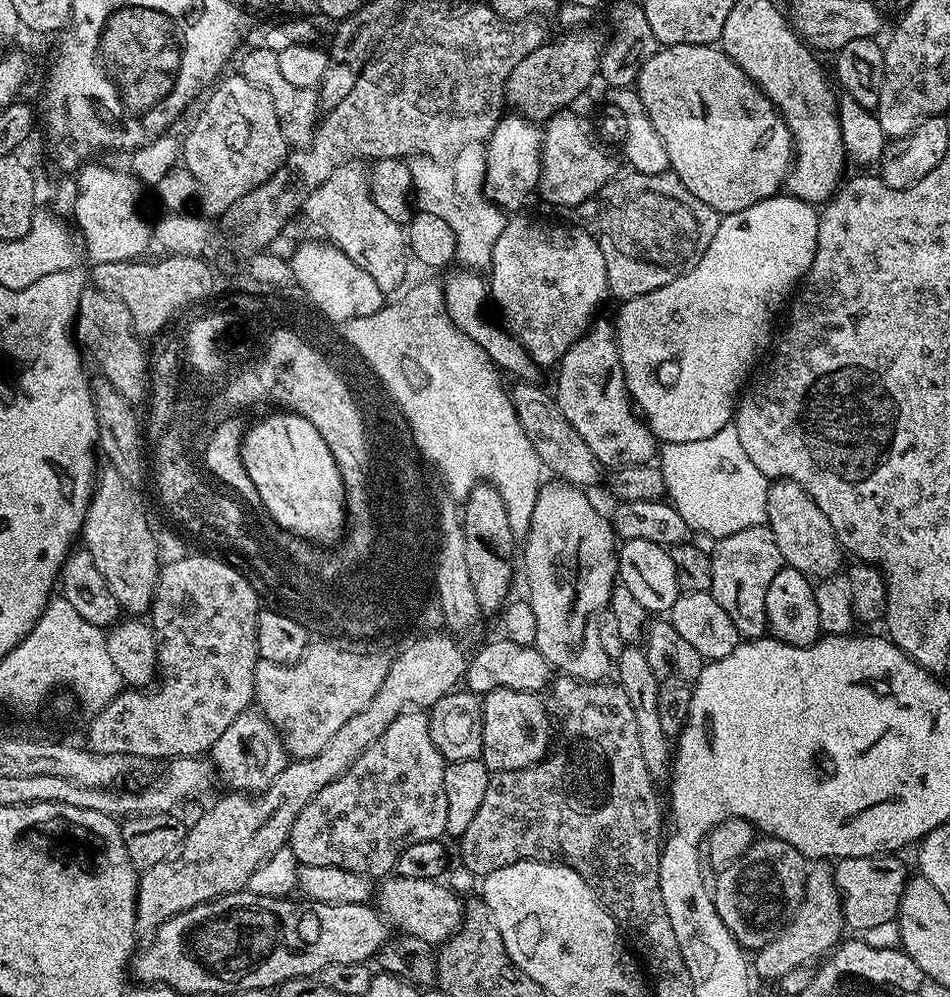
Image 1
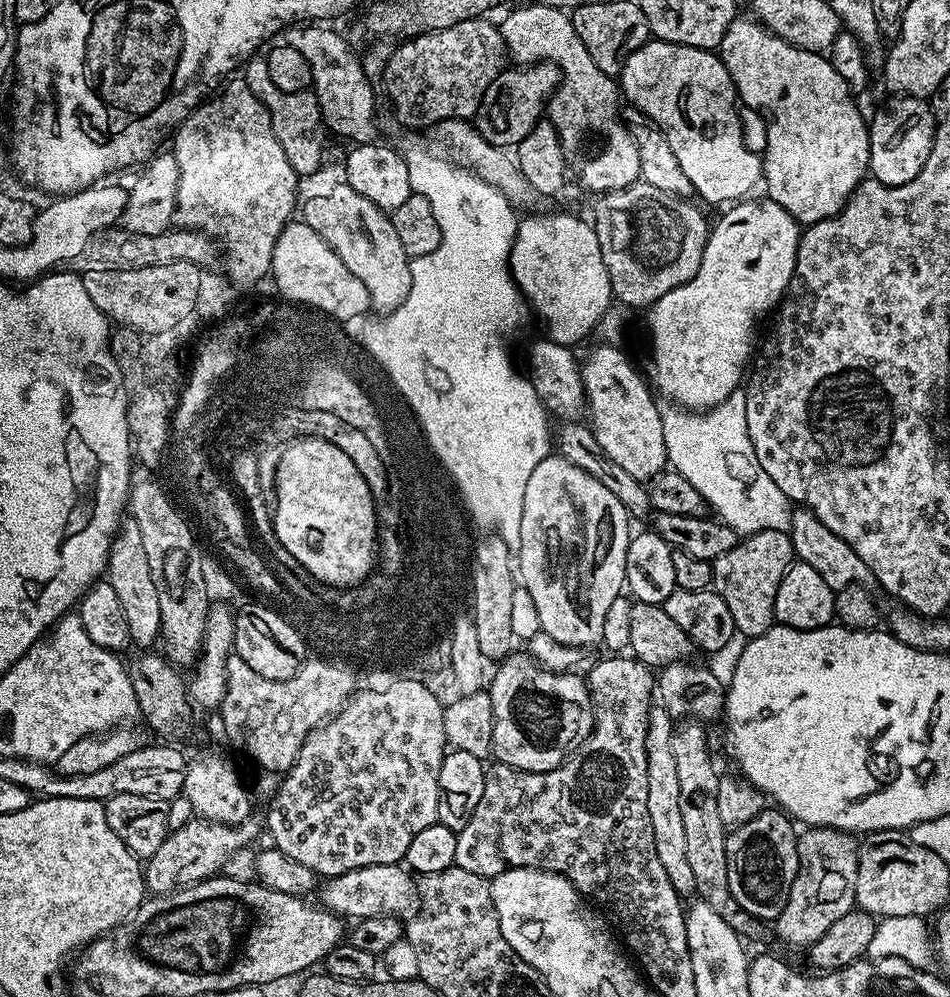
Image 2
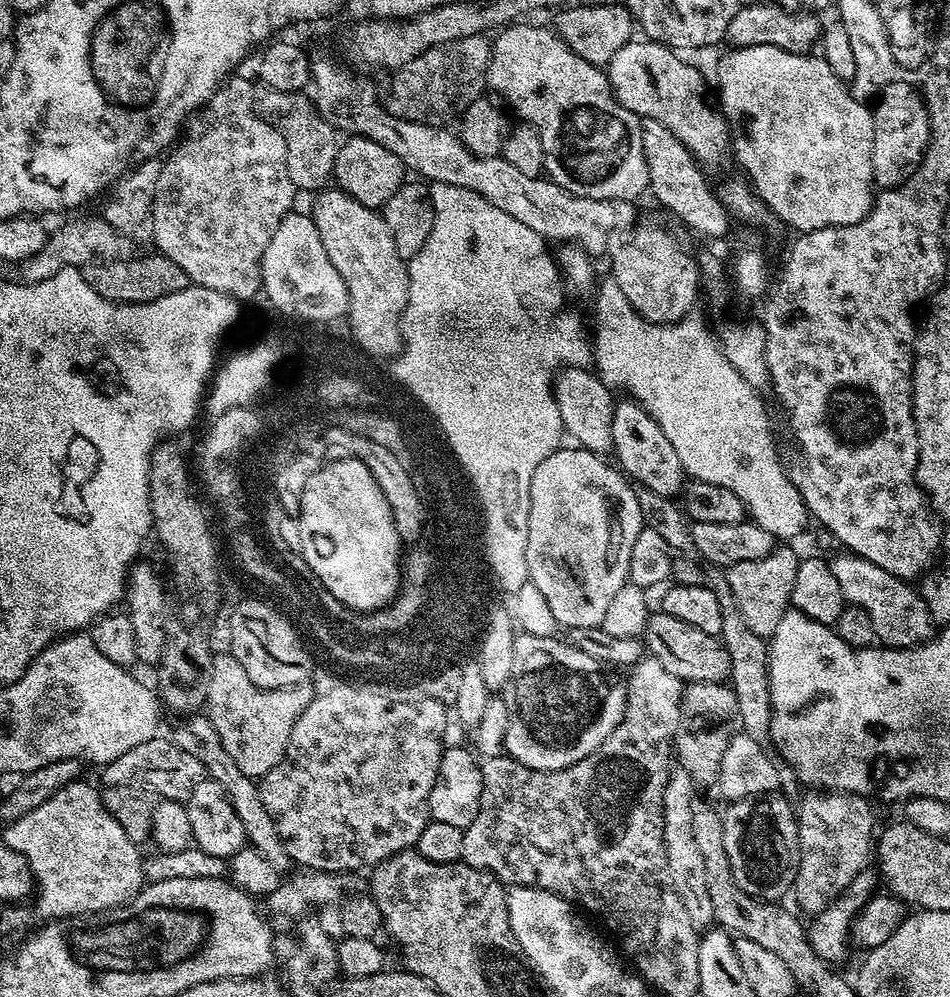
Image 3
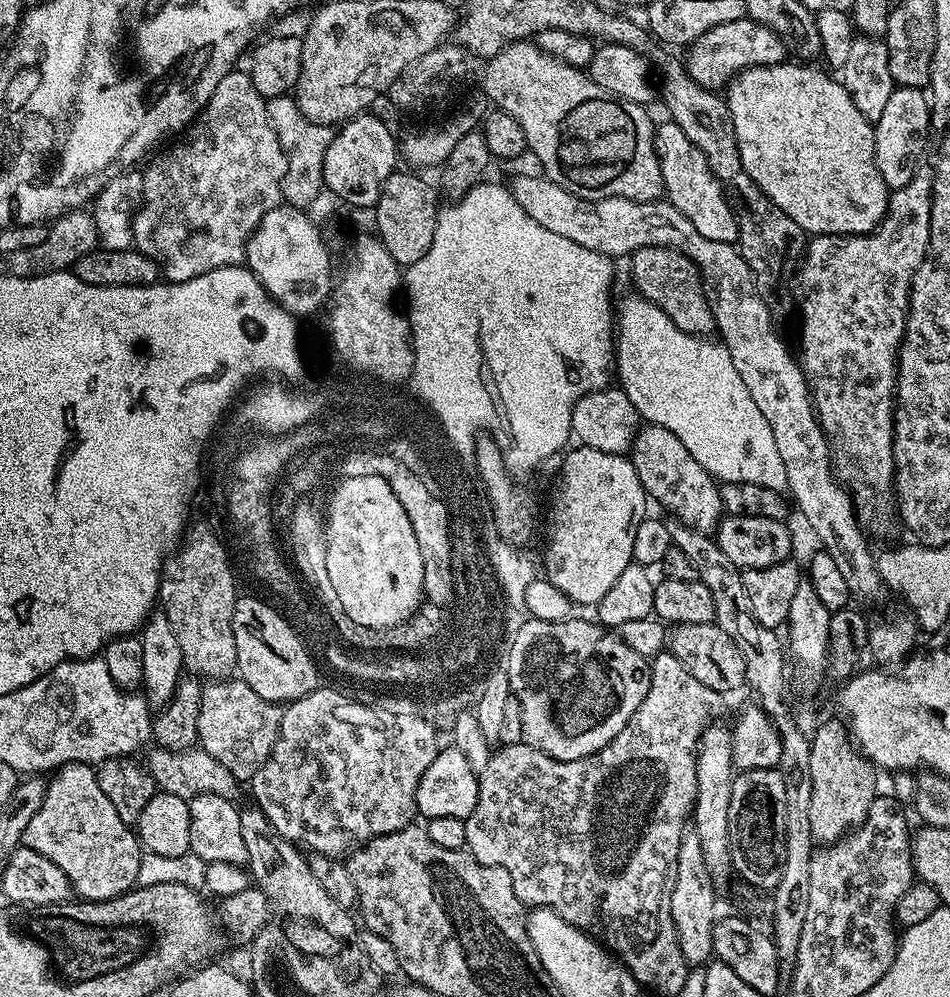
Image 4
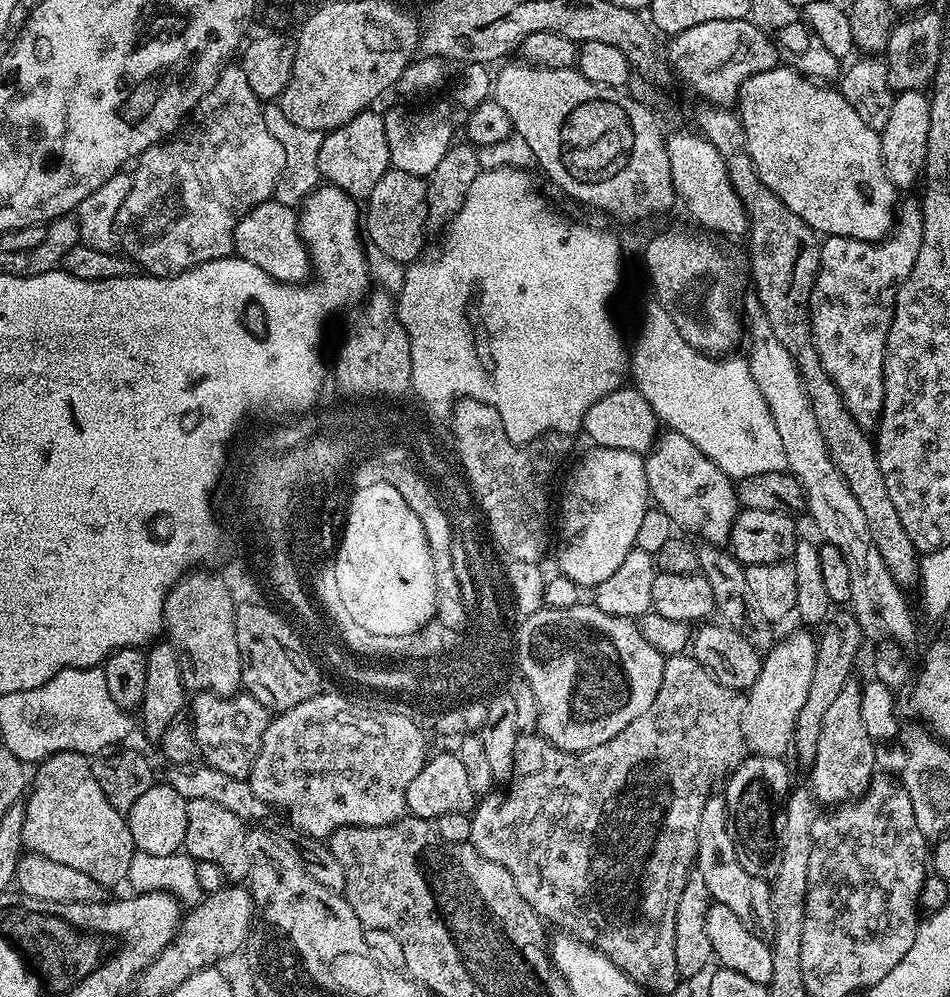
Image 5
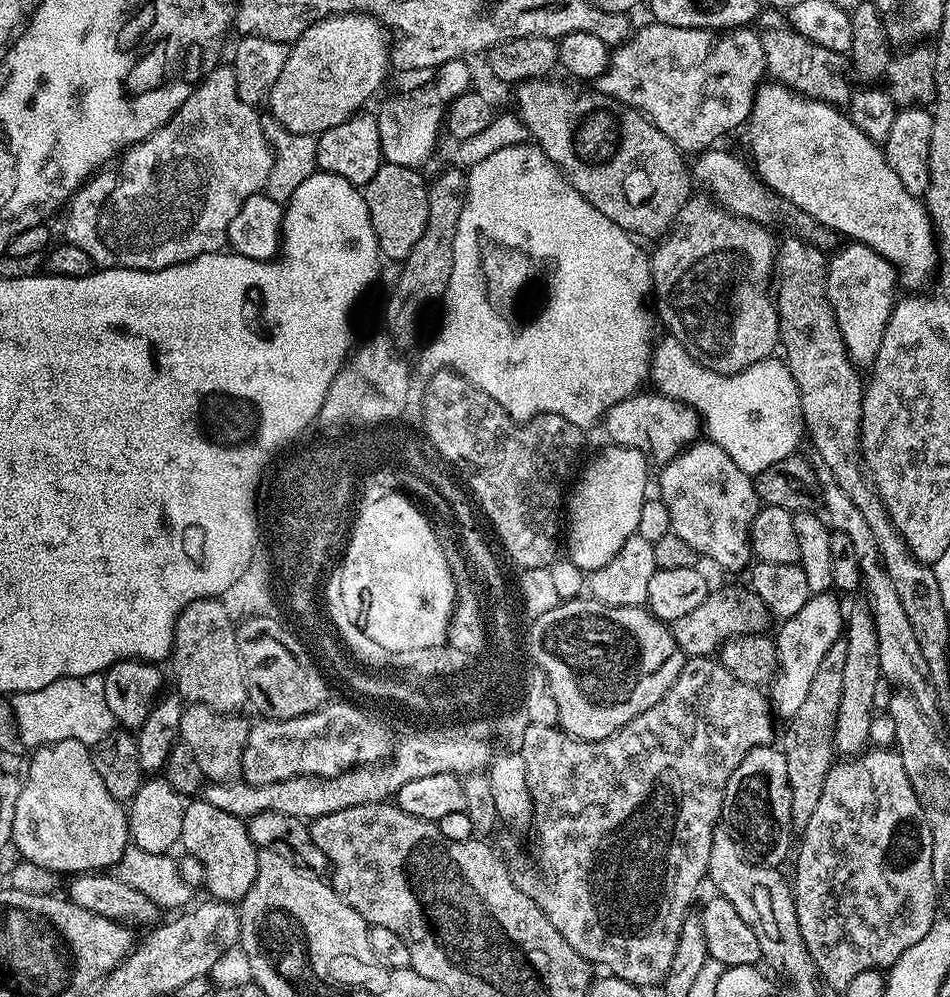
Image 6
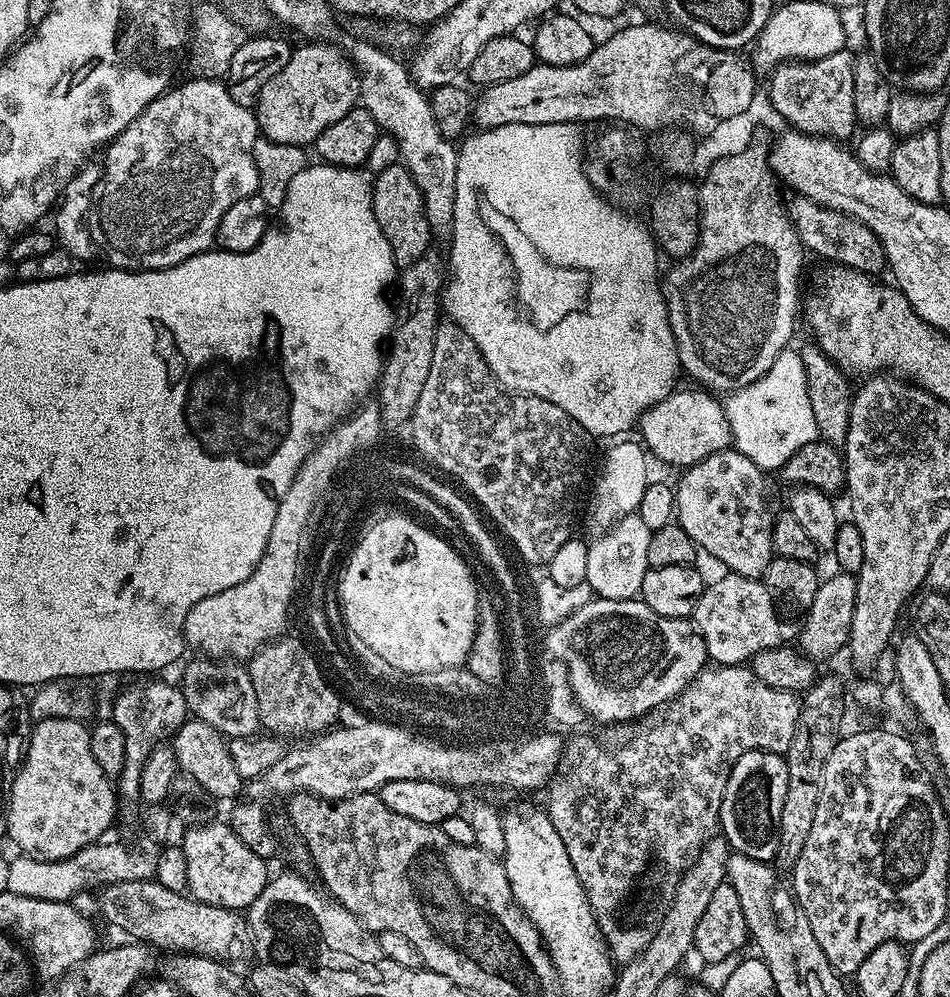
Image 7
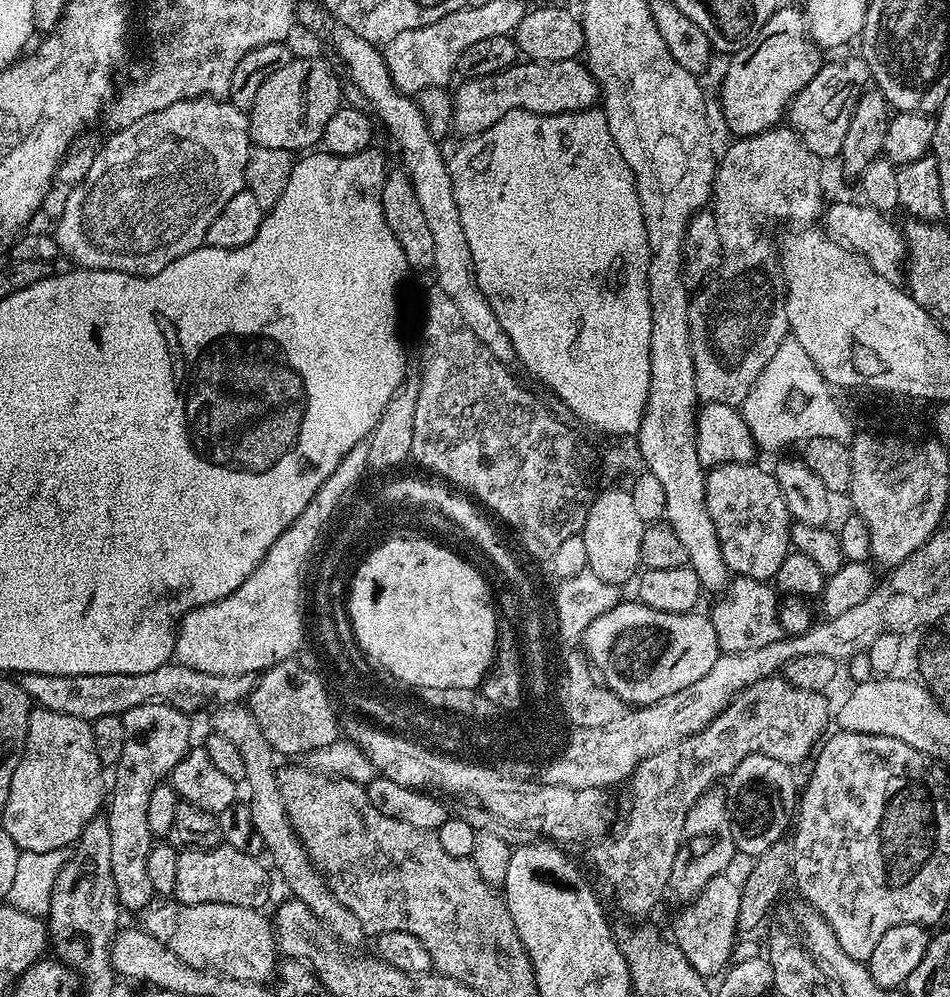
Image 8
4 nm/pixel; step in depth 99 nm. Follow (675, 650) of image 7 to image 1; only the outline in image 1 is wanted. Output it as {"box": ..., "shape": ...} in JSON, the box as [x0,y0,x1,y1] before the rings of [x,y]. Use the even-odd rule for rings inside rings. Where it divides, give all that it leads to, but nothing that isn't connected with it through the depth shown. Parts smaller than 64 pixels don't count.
{"box":[481,688,554,773],"shape":[[[499,688],[493,692],[483,693],[482,701],[482,742],[484,745],[481,748],[481,757],[489,773],[522,770],[547,757],[550,751],[548,735],[552,732],[552,724],[554,728],[554,720],[543,695]]]}

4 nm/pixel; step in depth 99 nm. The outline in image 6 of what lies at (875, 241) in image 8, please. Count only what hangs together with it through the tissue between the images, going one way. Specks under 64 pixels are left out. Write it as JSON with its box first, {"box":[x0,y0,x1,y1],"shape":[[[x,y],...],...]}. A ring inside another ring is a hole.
{"box":[690,150,838,250],"shape":[[[705,150],[699,153],[695,157],[696,165],[693,163],[690,171],[697,185],[705,184],[709,188],[707,189],[709,193],[716,192],[715,199],[727,211],[734,212],[738,216],[747,216],[761,226],[784,223],[791,235],[798,236],[821,250],[832,250],[837,247],[838,234],[833,228],[827,228],[825,224],[818,223],[813,216],[806,214],[806,210],[794,206],[792,200],[778,195],[773,188],[766,187],[755,171],[747,163],[744,165],[734,153],[716,151]]]}

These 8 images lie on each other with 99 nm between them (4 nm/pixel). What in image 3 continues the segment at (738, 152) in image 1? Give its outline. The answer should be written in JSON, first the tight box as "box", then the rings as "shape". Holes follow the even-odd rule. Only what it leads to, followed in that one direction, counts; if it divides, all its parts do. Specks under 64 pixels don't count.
{"box":[606,38,732,168],"shape":[[[647,38],[629,40],[606,65],[612,93],[635,116],[662,122],[662,126],[666,126],[678,138],[678,142],[690,150],[701,168],[720,168],[727,162],[728,147],[732,144],[728,137],[729,121],[714,104],[712,109],[703,74],[680,56],[683,55],[679,51]]]}

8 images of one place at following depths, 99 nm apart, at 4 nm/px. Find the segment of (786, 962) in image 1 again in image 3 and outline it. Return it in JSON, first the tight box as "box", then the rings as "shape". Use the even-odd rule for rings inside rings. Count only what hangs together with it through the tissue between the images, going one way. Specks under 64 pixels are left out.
{"box":[794,790,876,914],"shape":[[[835,790],[813,792],[816,793],[798,804],[796,812],[800,865],[794,885],[795,907],[807,914],[815,914],[828,907],[850,886],[850,882],[854,882],[858,873],[865,871],[874,852],[872,827],[876,824],[876,816],[863,800],[863,795]]]}

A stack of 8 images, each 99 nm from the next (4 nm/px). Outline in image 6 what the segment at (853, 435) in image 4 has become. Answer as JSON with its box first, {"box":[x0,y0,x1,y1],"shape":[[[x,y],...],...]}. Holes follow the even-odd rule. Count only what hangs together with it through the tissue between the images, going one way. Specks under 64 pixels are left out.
{"box":[828,242,898,366],"shape":[[[859,242],[845,245],[844,249],[833,251],[828,262],[828,301],[836,315],[849,360],[856,366],[871,366],[898,299],[898,273],[896,266],[873,248]]]}

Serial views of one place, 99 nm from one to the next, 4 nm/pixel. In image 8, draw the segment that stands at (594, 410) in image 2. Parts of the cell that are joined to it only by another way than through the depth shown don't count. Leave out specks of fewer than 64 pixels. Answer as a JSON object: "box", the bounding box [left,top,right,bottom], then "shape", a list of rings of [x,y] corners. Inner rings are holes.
{"box":[704,462,794,582],"shape":[[[749,462],[709,467],[704,478],[706,506],[729,573],[772,582],[792,548],[794,521],[775,475],[758,465]]]}

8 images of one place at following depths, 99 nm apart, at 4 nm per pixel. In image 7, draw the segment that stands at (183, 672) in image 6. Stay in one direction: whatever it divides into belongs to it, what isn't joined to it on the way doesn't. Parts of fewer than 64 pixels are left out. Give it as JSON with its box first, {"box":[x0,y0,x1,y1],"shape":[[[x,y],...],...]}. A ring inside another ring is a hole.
{"box":[178,658,261,740],"shape":[[[196,658],[184,668],[184,681],[178,687],[184,691],[186,706],[195,719],[214,726],[224,737],[234,740],[247,740],[261,731],[258,718],[258,697],[254,695],[254,682],[250,682],[250,674],[243,663],[232,658]]]}

